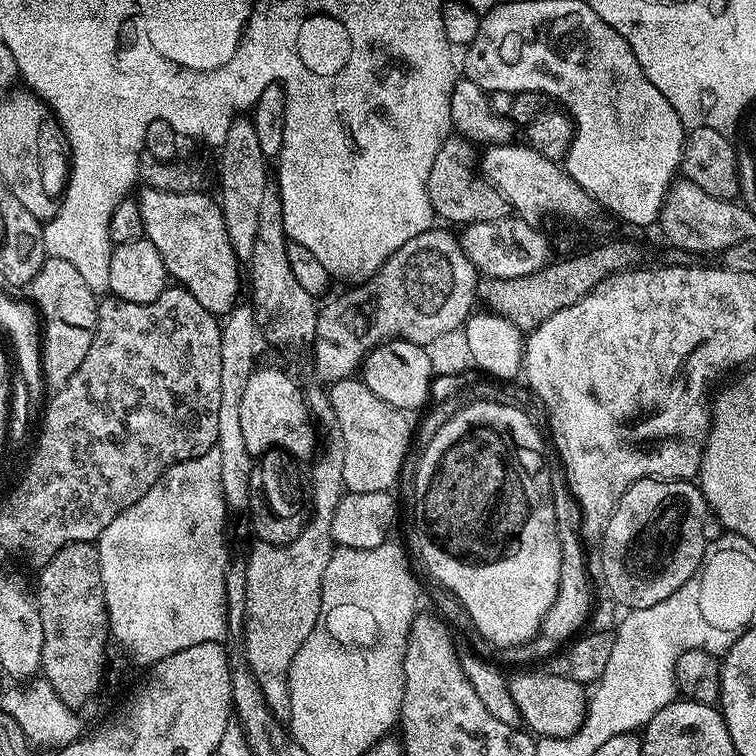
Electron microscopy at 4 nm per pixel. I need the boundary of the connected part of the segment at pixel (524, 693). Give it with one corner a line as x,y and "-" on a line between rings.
546,670
540,672
520,672
509,679
510,698
518,706
521,721
537,737
549,736
552,740
567,740
582,726
585,714
588,713
588,696
585,685

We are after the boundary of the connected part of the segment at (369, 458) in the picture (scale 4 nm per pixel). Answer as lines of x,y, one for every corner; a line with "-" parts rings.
363,379
333,380
329,388
332,389
326,392
326,398
336,415
338,439
344,445
340,475
343,487
358,494
395,489
396,479
408,456
408,443
412,440
409,417
400,409
390,406
390,402
382,402
382,398
378,398
378,394
374,394

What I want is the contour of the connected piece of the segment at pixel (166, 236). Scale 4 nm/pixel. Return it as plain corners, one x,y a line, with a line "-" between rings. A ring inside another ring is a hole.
141,187
139,191
144,239
162,254
169,277
194,294
213,316
220,318
230,313
241,299
242,264
231,245
219,203
201,190
167,192

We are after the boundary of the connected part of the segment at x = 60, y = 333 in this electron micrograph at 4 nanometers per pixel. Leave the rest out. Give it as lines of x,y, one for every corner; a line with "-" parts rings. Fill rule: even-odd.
48,256
39,265
38,274
26,285
26,292
42,321
42,380
55,390
74,378
74,370
82,366
82,358
86,358
86,350
94,342
98,296
86,286
82,274
63,258

